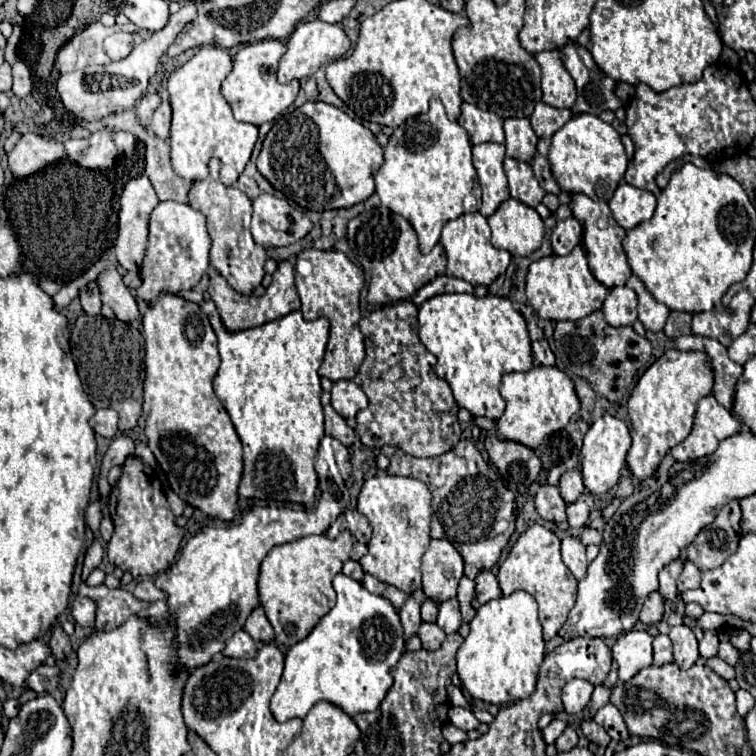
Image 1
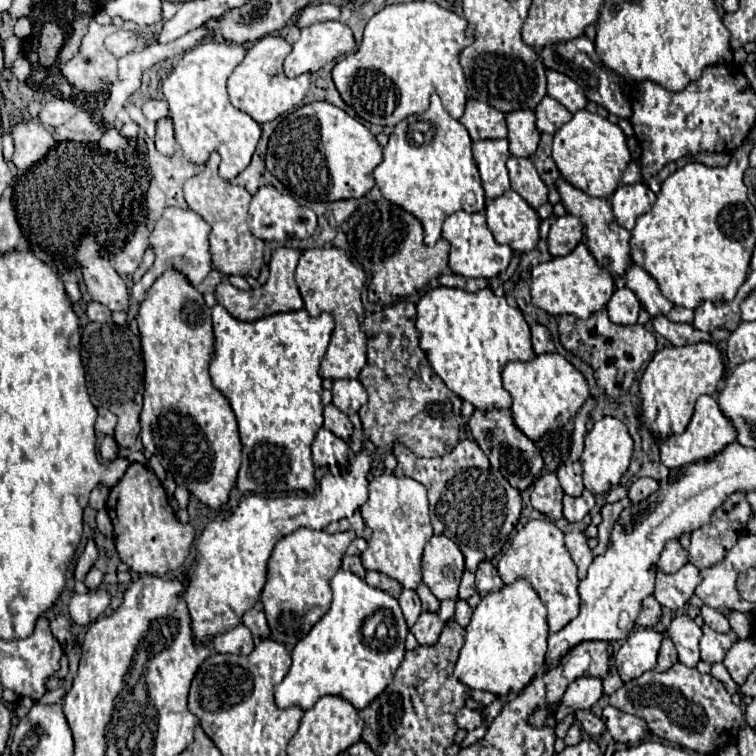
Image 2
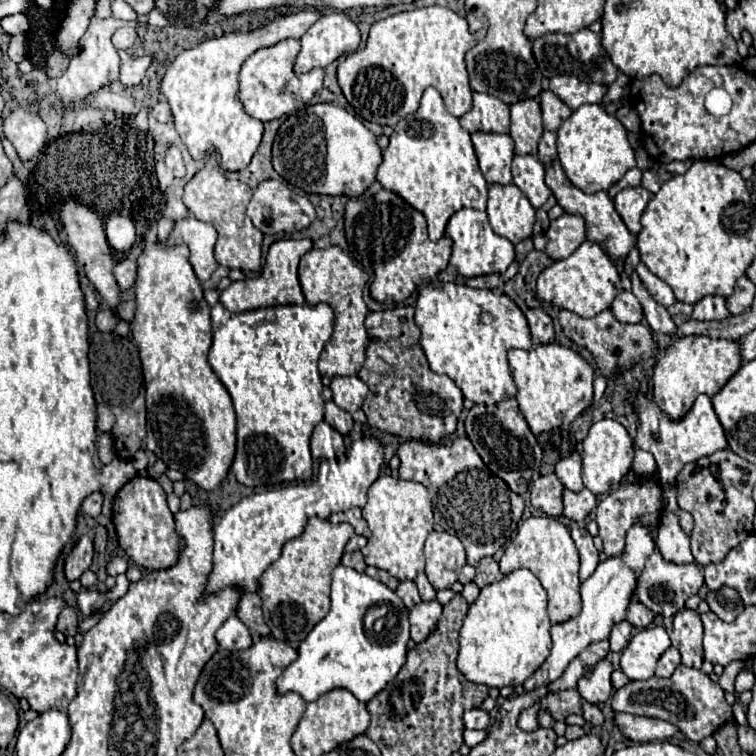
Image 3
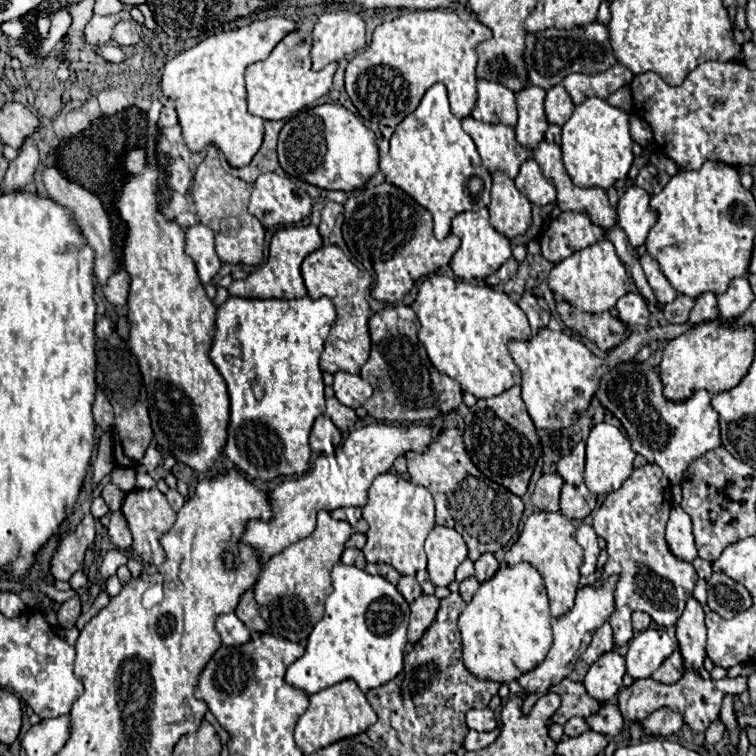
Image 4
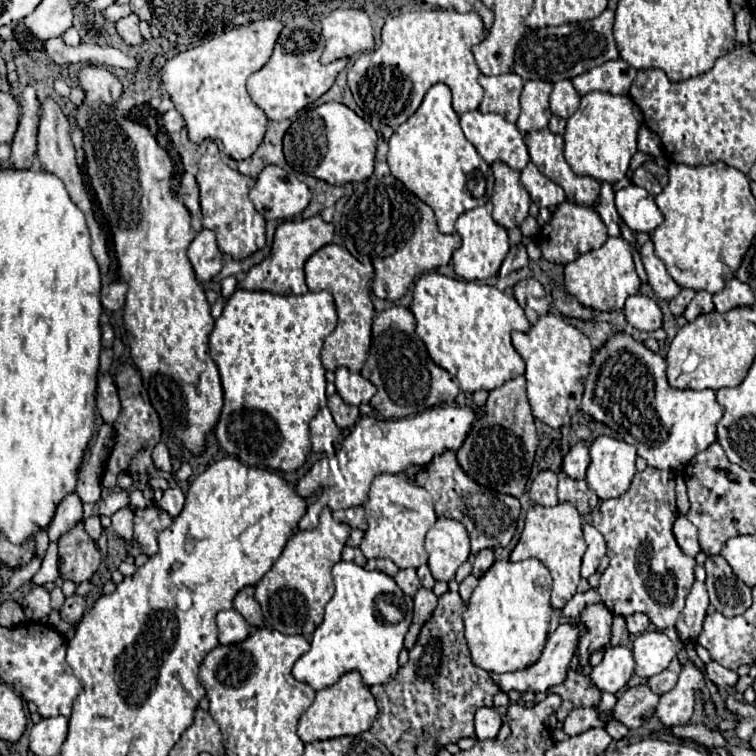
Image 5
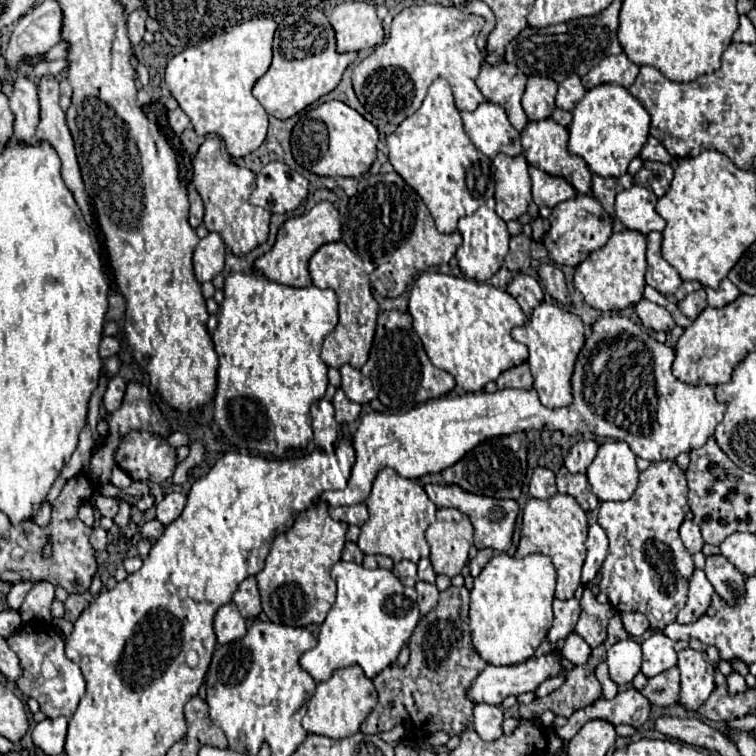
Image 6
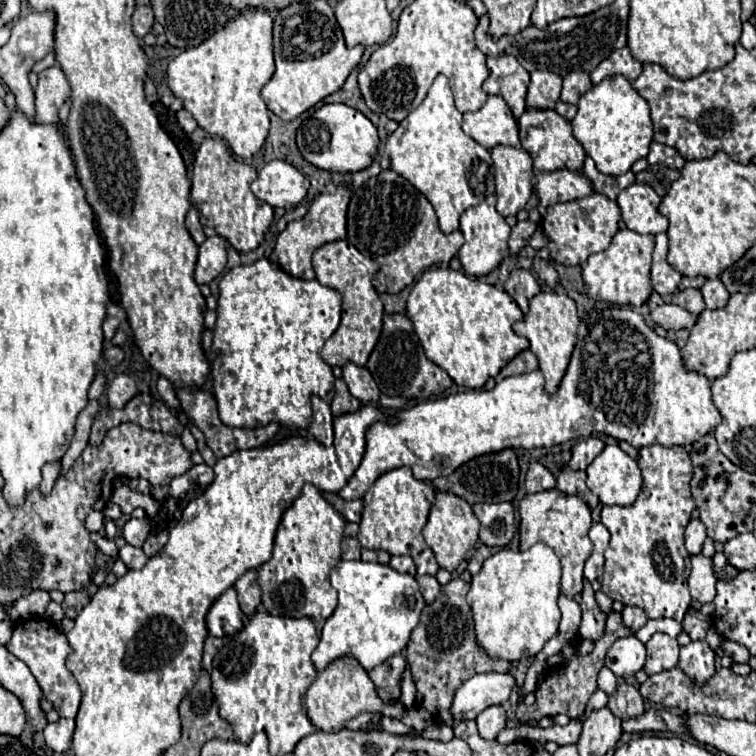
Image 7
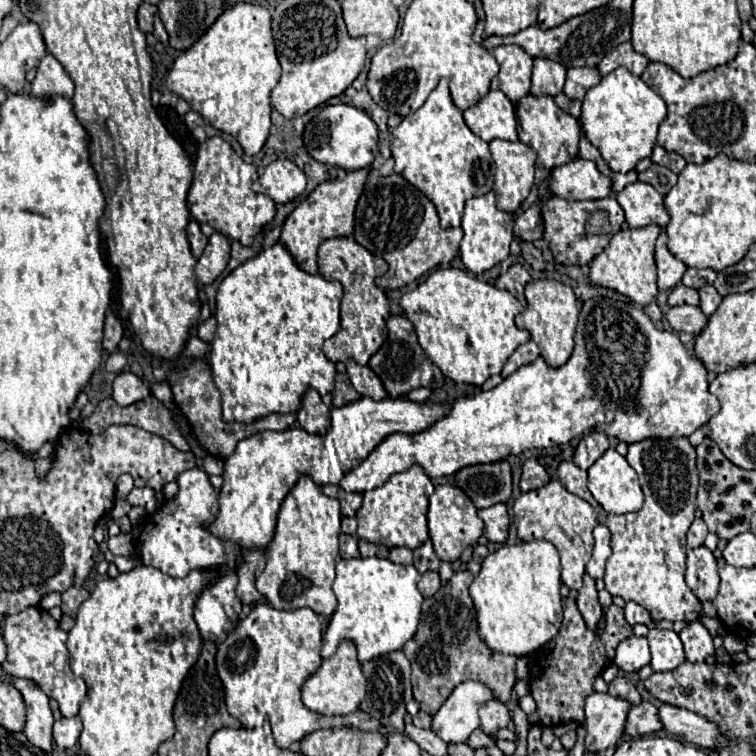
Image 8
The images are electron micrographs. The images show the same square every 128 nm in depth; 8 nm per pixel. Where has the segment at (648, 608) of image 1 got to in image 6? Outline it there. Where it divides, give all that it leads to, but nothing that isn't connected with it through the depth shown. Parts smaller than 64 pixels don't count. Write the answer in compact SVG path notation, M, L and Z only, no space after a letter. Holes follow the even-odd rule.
M624 612L624 614L622 614L622 622L624 622L626 632L628 632L630 636L634 636L634 638L642 636L642 634L648 630L648 620L646 620L646 616L640 614L640 612Z

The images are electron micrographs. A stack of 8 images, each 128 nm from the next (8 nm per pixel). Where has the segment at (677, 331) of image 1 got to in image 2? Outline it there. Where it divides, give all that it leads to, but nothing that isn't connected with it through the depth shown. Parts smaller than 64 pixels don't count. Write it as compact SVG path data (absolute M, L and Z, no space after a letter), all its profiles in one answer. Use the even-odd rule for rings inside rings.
M672 308L672 310L668 312L666 318L672 320L672 322L684 322L684 324L690 324L692 318L694 318L694 314L692 314L692 310L688 310L688 308Z

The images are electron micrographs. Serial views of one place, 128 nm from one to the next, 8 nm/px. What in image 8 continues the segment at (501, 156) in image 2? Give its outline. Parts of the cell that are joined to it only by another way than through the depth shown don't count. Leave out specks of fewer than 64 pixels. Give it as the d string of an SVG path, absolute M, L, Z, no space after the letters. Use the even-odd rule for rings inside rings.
M490 90L474 108L464 112L466 126L482 140L518 140L514 104L500 90Z

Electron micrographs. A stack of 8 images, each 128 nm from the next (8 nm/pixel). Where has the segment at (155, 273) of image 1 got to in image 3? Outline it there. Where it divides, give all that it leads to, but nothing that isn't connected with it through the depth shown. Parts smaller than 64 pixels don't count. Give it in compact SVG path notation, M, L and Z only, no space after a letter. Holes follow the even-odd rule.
M194 216L174 220L174 228L166 240L168 246L174 244L186 244L190 248L190 264L198 276L200 282L206 282L212 272L218 268L218 262L214 260L214 242L216 242L216 230L212 224L206 224ZM124 300L118 308L116 308L116 312L118 312L118 316L122 318L122 320L132 320L132 316L134 316L134 310L136 310L136 302L134 300Z

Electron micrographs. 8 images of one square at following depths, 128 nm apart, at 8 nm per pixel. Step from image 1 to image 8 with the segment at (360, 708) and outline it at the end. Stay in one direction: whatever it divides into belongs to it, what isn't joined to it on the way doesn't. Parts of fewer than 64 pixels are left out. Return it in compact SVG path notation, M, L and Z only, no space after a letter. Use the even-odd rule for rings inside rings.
M350 558L336 564L332 590L338 598L338 608L324 632L322 658L330 658L342 640L352 640L358 648L358 660L368 662L382 654L402 650L414 636L424 602L416 584L420 574L414 566L392 564L386 558Z

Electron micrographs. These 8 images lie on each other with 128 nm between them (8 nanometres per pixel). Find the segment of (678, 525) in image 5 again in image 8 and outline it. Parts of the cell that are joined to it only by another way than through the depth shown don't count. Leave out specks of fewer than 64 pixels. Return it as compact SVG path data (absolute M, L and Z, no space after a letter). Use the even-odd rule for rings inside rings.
M696 518L688 530L688 548L698 548L704 544L704 538L708 534L708 528L702 518Z

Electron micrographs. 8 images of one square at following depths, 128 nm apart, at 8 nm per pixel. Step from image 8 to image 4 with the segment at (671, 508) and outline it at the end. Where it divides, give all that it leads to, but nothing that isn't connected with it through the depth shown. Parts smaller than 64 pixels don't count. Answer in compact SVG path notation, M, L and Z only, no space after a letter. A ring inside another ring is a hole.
M646 464L644 468L636 468L618 490L610 492L592 516L592 526L596 534L606 540L608 550L604 574L594 586L600 586L608 576L620 576L620 584L616 586L616 612L609 618L616 648L628 644L632 638L632 612L648 612L658 626L668 628L680 618L684 604L696 586L698 574L694 566L676 560L664 540L664 528L672 508L670 500L672 494L668 480L664 480L660 468Z

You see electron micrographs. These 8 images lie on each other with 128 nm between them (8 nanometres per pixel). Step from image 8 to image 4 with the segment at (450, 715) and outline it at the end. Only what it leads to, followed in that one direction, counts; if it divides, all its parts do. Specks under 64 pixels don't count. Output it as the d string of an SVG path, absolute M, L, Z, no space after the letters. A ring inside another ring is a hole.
M610 576L610 578L604 580L604 584L602 584L600 588L582 586L582 588L578 590L578 594L576 594L576 604L574 604L574 608L552 622L554 644L552 644L552 648L550 648L546 660L544 660L540 666L536 666L534 670L530 670L528 674L520 676L520 680L518 680L526 694L536 694L536 692L542 694L542 692L546 692L550 686L558 684L562 678L566 678L566 676L574 670L576 660L578 660L578 656L588 648L592 634L594 634L604 622L608 622L608 618L610 618L612 612L616 610L616 604L614 604L616 580L618 580L618 576Z

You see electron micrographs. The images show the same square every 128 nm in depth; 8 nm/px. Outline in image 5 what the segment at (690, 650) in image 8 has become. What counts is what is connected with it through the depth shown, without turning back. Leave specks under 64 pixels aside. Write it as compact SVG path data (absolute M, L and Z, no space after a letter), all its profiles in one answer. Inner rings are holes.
M684 666L674 690L660 698L656 716L666 728L682 726L690 720L696 704L696 694L704 690L704 672L696 666Z

